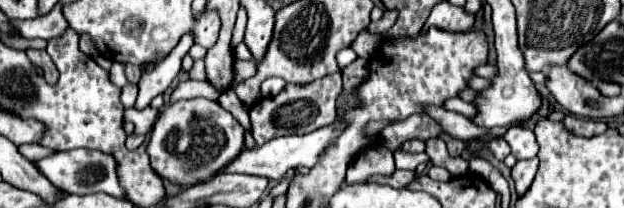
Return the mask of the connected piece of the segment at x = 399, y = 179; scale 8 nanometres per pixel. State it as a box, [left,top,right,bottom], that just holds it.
[366,169,416,187]

